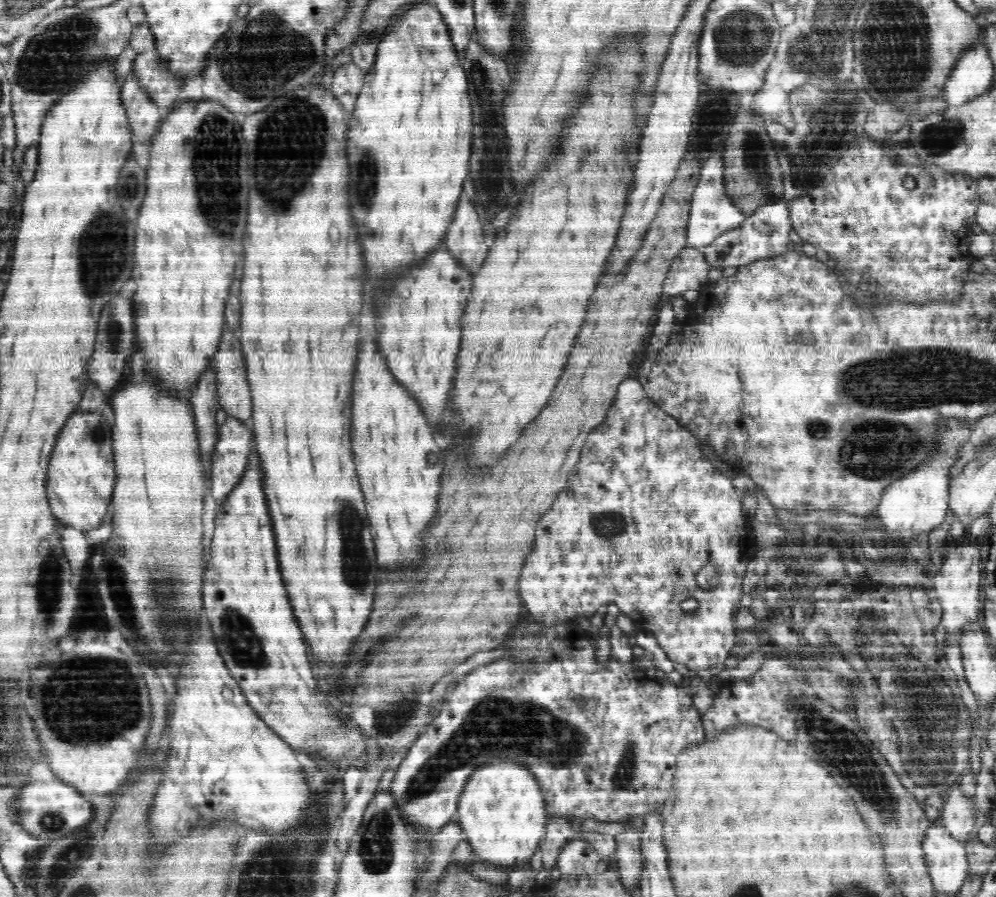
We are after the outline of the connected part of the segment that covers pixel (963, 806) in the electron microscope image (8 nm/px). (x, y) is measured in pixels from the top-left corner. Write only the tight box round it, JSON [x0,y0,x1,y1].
[938,787,977,843]

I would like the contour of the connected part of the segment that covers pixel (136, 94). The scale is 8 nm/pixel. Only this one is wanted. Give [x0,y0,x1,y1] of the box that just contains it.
[120,75,165,142]

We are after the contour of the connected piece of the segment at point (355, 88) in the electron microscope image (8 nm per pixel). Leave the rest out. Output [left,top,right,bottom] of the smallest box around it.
[331,61,365,112]

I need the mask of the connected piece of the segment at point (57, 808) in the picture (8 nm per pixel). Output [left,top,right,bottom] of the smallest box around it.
[17,780,94,840]

